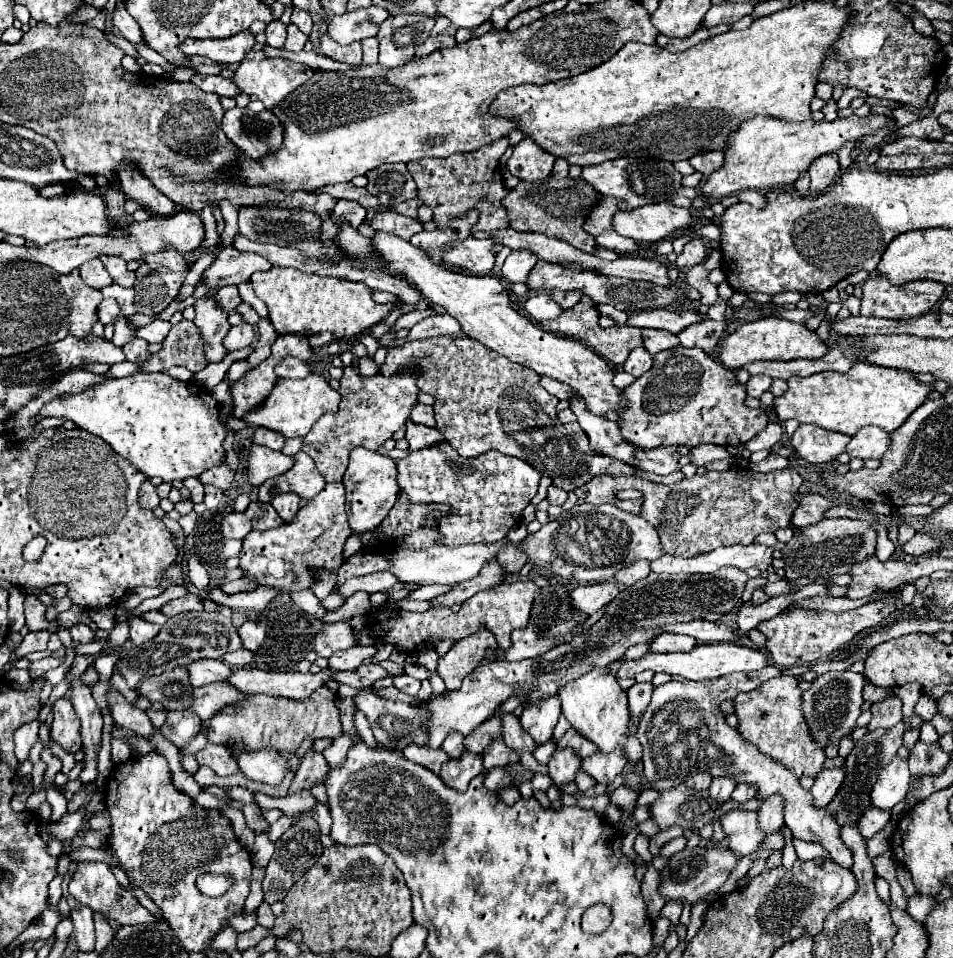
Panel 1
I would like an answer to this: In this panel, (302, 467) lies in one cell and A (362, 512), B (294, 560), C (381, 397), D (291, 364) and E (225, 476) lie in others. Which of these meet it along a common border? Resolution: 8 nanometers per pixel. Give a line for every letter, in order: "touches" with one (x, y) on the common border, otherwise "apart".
A: apart
B: touches (318, 493)
C: touches (315, 465)
D: apart
E: apart

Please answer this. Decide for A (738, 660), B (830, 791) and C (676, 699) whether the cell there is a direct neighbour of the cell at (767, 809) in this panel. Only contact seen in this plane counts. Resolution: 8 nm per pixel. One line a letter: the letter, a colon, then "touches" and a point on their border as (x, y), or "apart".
A: apart
B: apart
C: touches (784, 803)

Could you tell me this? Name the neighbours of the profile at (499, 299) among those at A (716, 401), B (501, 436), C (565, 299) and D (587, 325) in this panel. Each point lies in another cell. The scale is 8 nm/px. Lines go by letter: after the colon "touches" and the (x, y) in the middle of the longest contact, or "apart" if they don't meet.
A: touches (623, 402)
B: touches (524, 365)
C: apart
D: touches (579, 341)

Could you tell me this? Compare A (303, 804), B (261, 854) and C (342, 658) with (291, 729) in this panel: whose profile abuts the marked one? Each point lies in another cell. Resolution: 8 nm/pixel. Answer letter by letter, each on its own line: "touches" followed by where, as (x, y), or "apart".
A: apart
B: apart
C: apart

